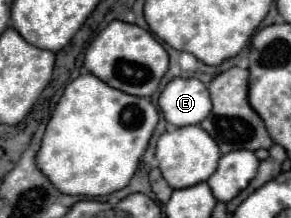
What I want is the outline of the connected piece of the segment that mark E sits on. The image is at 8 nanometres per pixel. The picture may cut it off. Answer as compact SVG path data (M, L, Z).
M174 78L160 94L160 110L174 126L200 124L210 114L208 88L198 78Z

